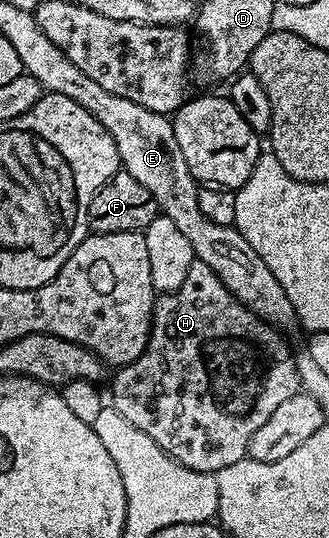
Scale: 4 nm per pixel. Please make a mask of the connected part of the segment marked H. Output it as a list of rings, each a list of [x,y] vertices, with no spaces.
[[[193,260],[190,264],[190,272],[186,272],[186,280],[182,280],[182,288],[173,290],[171,294],[160,294],[155,299],[152,308],[152,331],[146,348],[142,356],[138,356],[138,360],[119,367],[113,373],[116,375],[112,378],[110,405],[118,412],[122,412],[122,416],[126,416],[126,420],[130,420],[134,428],[142,428],[142,432],[146,432],[146,436],[150,436],[150,440],[154,440],[154,444],[158,444],[158,448],[165,450],[178,464],[198,472],[215,474],[217,470],[226,468],[230,464],[238,464],[243,460],[248,452],[250,436],[254,436],[254,432],[258,432],[258,428],[262,428],[262,424],[270,420],[271,414],[285,400],[290,400],[290,396],[301,393],[296,356],[293,347],[288,347],[287,341],[289,342],[289,339],[281,331],[276,330],[270,323],[262,321],[258,315],[244,307],[229,292],[226,284],[222,284],[222,280],[218,280],[218,276],[214,276],[214,272],[206,268],[206,264]]]

